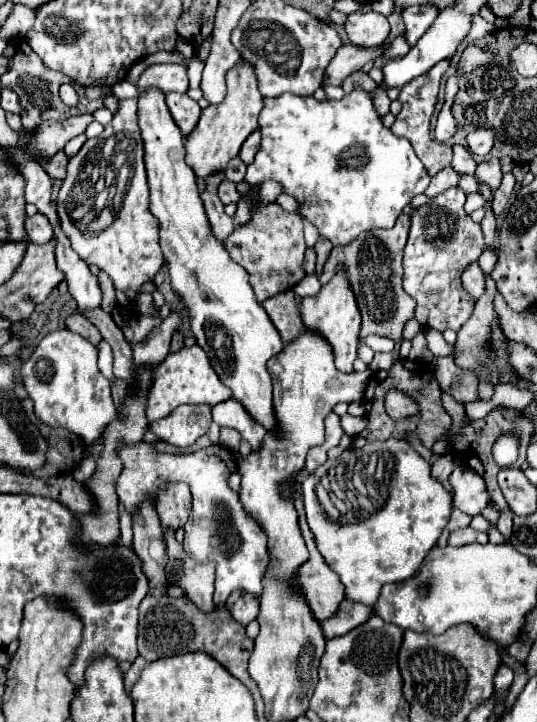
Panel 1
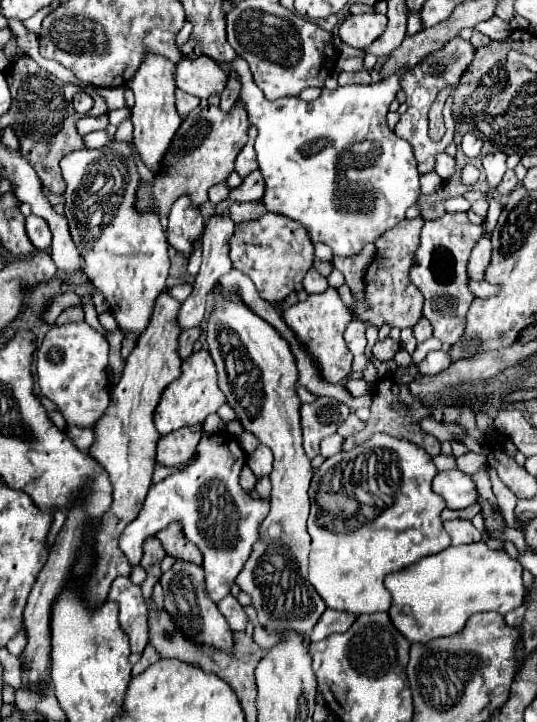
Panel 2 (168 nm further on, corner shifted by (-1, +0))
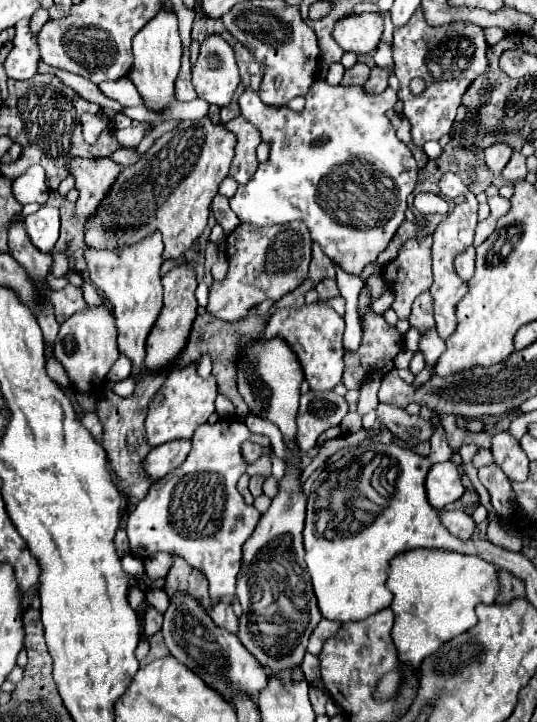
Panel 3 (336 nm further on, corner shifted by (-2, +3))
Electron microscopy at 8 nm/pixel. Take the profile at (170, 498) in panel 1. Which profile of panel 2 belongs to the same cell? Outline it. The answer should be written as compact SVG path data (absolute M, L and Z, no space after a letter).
M178 523L168 525L156 537L162 541L168 555L174 555L176 559L186 559L186 561L194 561L194 563L202 565L202 555L194 547L194 543L186 541L186 537L182 533L182 525L178 525Z

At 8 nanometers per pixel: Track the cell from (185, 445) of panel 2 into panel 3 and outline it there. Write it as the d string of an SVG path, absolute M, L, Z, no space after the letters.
M191 440L167 442L163 446L151 448L151 452L147 454L147 458L141 462L141 468L145 470L145 474L153 482L157 482L165 474L169 474L171 470L175 470L177 466L181 466L183 460L187 458L189 450L191 450Z

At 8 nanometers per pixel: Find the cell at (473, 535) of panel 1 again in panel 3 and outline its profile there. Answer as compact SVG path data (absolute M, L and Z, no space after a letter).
M441 510L439 512L441 524L459 540L469 540L473 530L475 530L475 522L471 520L469 514L463 514L461 510Z

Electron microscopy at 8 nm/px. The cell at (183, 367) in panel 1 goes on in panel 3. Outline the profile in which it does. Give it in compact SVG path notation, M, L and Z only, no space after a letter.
M189 364L185 368L175 368L149 404L149 412L145 418L145 432L147 432L149 446L155 448L155 446L171 442L171 440L193 438L195 428L205 424L207 418L215 412L215 404L213 404L215 396L217 396L215 378L213 376L207 380L201 378L197 374L197 364Z

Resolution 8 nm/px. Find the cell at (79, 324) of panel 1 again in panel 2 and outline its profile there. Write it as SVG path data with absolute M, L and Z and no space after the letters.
M72 307L72 309L62 311L56 323L64 325L64 323L78 323L78 321L84 321L84 311L82 311L82 307Z

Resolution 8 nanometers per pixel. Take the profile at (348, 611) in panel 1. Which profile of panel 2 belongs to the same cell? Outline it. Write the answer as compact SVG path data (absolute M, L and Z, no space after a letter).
M326 609L320 621L316 623L310 641L322 641L332 633L344 633L356 621L354 613L334 613L334 609Z

